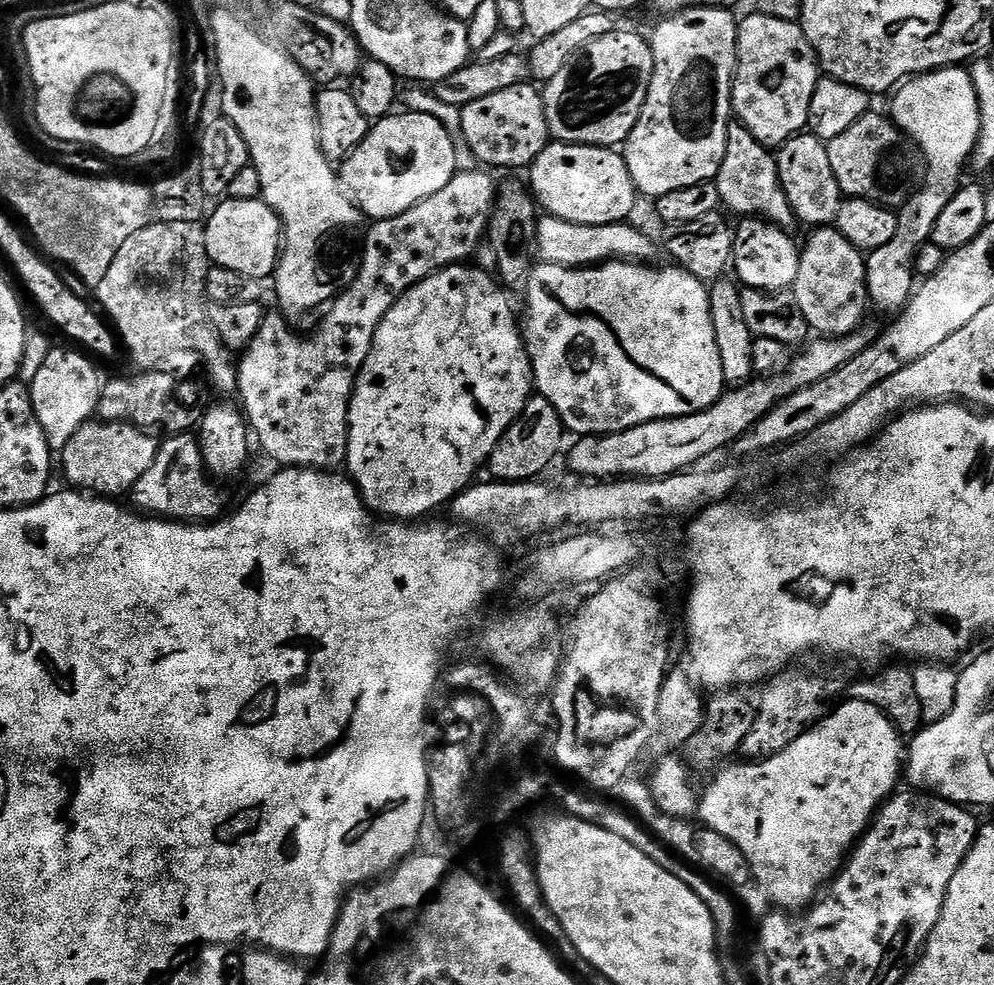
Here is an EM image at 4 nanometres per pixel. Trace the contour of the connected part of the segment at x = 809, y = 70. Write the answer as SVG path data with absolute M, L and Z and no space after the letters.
M753 14L738 24L736 43L736 77L732 83L732 111L735 119L758 138L770 150L779 149L786 141L799 136L807 129L810 114L810 98L822 79L820 62L816 51L810 46L799 23L782 22L782 18L770 18Z

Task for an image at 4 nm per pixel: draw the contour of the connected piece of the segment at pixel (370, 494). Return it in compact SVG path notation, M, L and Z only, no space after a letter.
M467 263L451 264L448 268L439 268L422 282L415 284L402 298L394 302L391 310L382 318L370 346L370 354L356 376L356 386L352 389L352 401L348 407L348 459L346 472L360 490L360 499L368 505L377 517L391 518L401 522L416 522L427 512L447 505L456 499L465 488L477 479L476 471L487 465L494 446L506 434L506 430L522 414L526 402L534 394L532 363L528 349L524 346L521 325L518 316L512 313L512 304L495 279L491 280L480 268L468 268Z

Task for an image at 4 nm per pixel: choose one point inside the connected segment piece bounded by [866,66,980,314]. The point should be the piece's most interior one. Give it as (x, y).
(939, 112)

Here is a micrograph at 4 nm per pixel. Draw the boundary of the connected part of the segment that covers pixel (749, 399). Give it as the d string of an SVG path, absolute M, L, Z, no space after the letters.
M864 330L851 332L849 336L838 336L835 338L816 338L805 343L799 349L800 352L791 357L786 370L781 370L775 374L765 375L763 378L756 378L751 383L732 386L721 396L720 401L698 414L689 416L679 416L669 420L651 420L645 424L634 426L625 432L611 432L609 436L585 436L577 439L576 445L572 448L572 453L568 456L568 464L577 472L580 478L595 478L604 482L609 478L659 478L662 476L673 476L675 472L683 472L691 469L699 460L704 460L707 456L712 456L715 452L720 452L724 447L735 445L740 437L745 436L751 428L763 418L770 410L774 410L776 404L781 404L787 396L793 396L798 390L806 386L814 386L814 382L822 382L822 378L830 378L834 370L846 366L850 358L862 354L870 343L870 336Z

